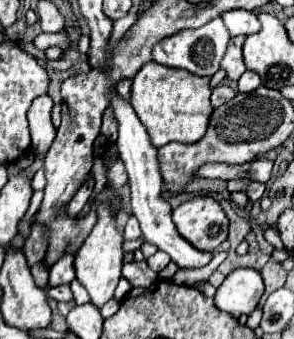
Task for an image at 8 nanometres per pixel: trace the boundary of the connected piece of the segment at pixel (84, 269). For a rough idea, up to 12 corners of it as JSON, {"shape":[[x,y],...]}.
{"shape":[[109,202],[73,268],[91,302],[113,298],[123,266],[123,234]]}

